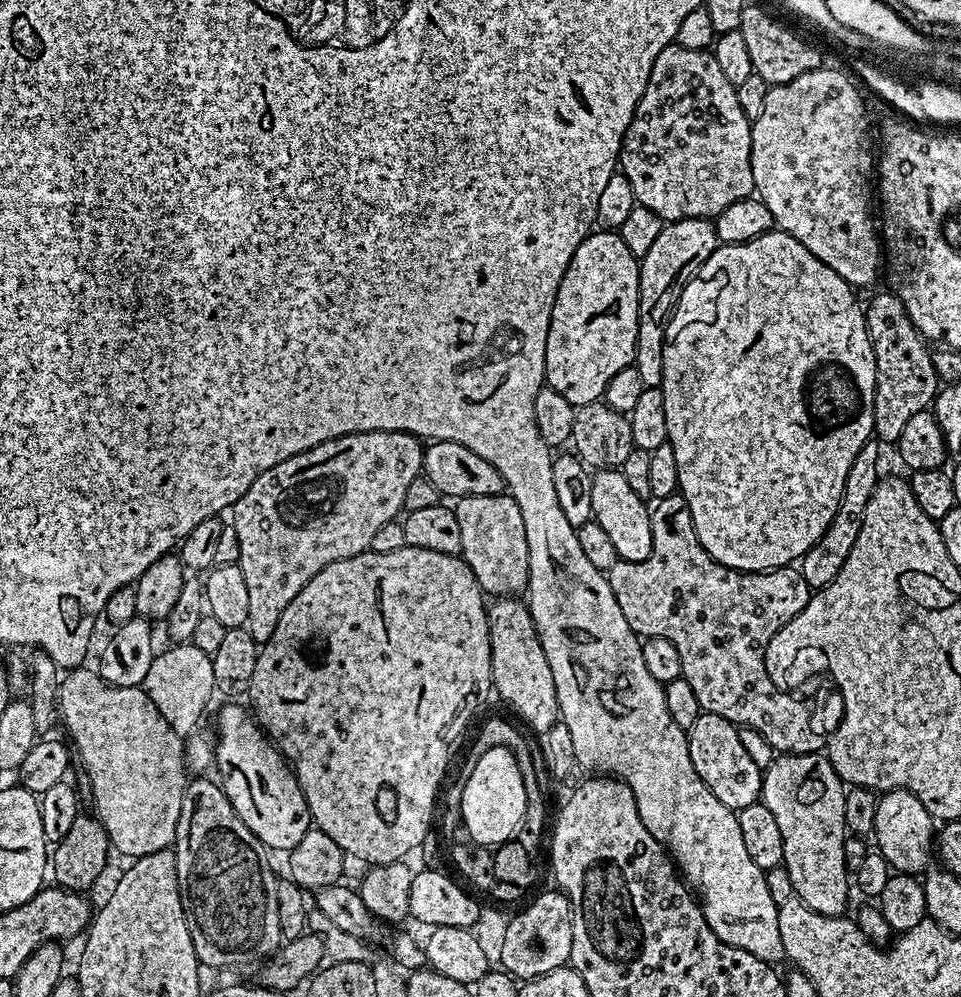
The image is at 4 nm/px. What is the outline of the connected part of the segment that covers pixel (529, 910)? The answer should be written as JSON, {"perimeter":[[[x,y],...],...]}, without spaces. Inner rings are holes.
{"perimeter":[[[551,891],[533,895],[533,900],[504,928],[504,945],[500,948],[500,960],[504,964],[501,965],[517,981],[532,980],[555,968],[563,968],[570,961],[572,907],[565,893]]]}

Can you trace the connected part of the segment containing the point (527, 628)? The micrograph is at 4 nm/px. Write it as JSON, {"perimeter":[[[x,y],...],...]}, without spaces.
{"perimeter":[[[496,598],[488,604],[488,625],[490,626],[490,654],[492,655],[492,686],[495,695],[500,695],[530,727],[536,731],[536,734],[542,734],[546,730],[550,730],[550,726],[554,726],[560,720],[560,707],[558,706],[558,694],[554,690],[554,674],[550,674],[550,662],[546,662],[546,650],[542,650],[542,642],[536,633],[534,626],[534,618],[530,614],[527,603],[520,598]]]}

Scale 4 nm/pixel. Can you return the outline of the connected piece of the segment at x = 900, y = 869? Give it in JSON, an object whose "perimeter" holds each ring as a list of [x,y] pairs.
{"perimeter":[[[895,788],[892,792],[885,792],[878,799],[878,814],[874,814],[874,844],[875,847],[884,855],[886,862],[892,869],[900,874],[920,874],[920,871],[934,860],[934,828],[932,832],[934,818],[918,802],[918,798],[912,792],[904,788]]]}

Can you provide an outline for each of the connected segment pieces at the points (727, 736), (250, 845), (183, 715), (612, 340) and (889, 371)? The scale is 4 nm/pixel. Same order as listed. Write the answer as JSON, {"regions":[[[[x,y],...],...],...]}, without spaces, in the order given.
{"regions":[[[[701,711],[698,722],[687,729],[690,762],[698,770],[698,778],[722,802],[722,806],[739,810],[757,803],[762,796],[762,770],[747,754],[739,737],[740,728],[718,714]]],[[[199,775],[187,781],[182,794],[181,814],[178,816],[174,851],[178,870],[178,894],[186,914],[186,926],[194,942],[196,958],[205,969],[240,968],[243,964],[260,966],[268,957],[276,955],[282,947],[278,916],[277,874],[272,873],[268,861],[269,849],[238,818],[230,798],[215,779]]],[[[177,643],[162,654],[157,653],[150,664],[149,673],[143,682],[143,690],[154,706],[164,716],[174,732],[187,738],[197,731],[199,720],[215,693],[214,668],[212,657],[192,643]]],[[[593,231],[574,250],[554,298],[546,338],[547,387],[577,406],[601,399],[610,378],[635,361],[639,313],[639,259],[630,254],[619,231]]],[[[881,290],[877,296],[872,296],[866,300],[864,308],[864,321],[868,336],[872,339],[872,349],[874,350],[874,366],[876,367],[876,385],[874,386],[874,426],[872,431],[877,441],[885,445],[895,445],[900,439],[903,427],[914,414],[927,412],[933,407],[938,389],[941,387],[939,375],[934,370],[934,363],[931,361],[932,353],[920,331],[910,322],[906,314],[906,306],[887,290]]]]}

